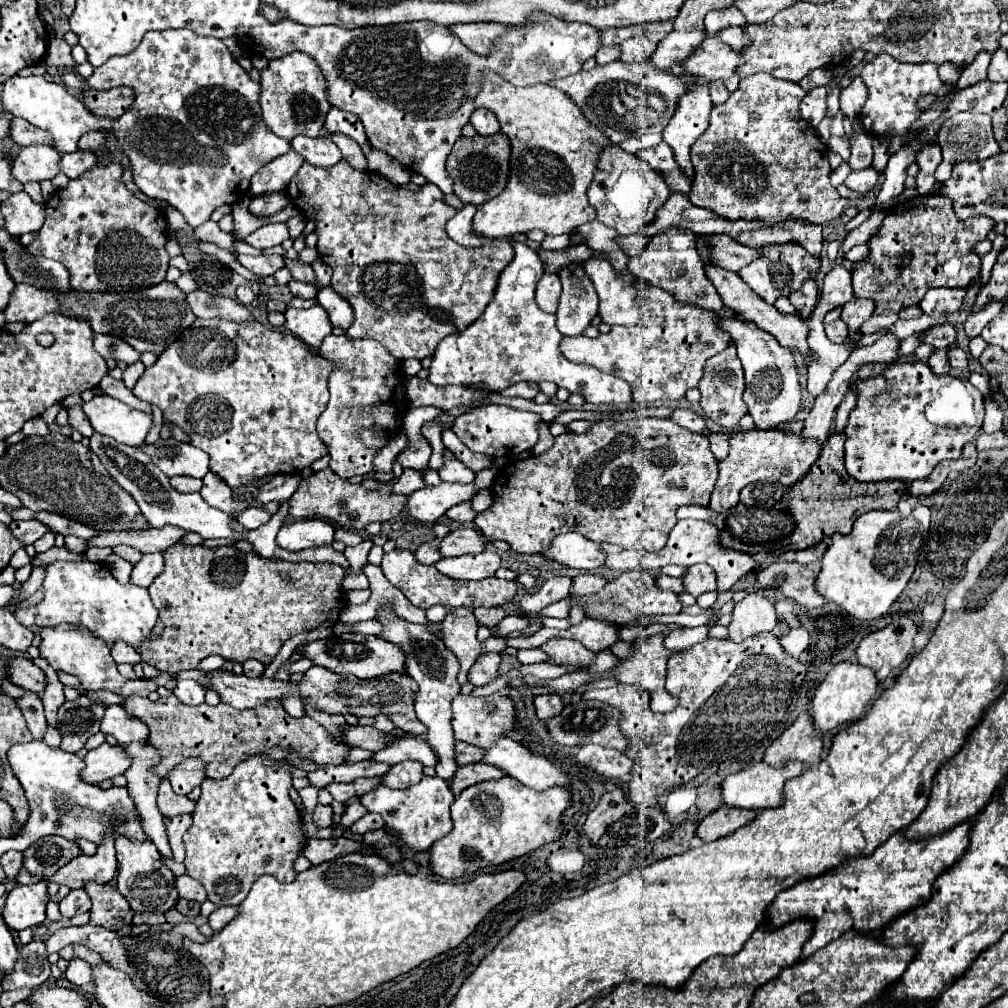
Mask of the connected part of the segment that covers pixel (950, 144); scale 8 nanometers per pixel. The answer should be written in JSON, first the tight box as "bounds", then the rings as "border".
{"bounds":[937,112,999,182],"border":[[[959,112],[955,114],[951,120],[947,120],[937,134],[937,142],[943,150],[943,162],[937,168],[937,180],[945,182],[947,176],[951,176],[951,170],[955,164],[959,162],[977,162],[977,160],[985,160],[987,156],[993,156],[999,150],[999,144],[993,138],[993,130],[991,130],[991,116],[987,114],[973,114],[973,112]]]}

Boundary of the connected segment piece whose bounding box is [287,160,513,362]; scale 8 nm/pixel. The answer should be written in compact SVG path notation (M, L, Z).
M345 160L331 168L313 168L313 164L305 162L289 182L287 194L307 220L317 222L317 250L321 254L319 258L333 270L331 286L347 298L355 310L355 324L345 334L381 342L399 362L433 356L445 336L473 324L493 300L501 270L513 260L513 248L505 240L495 240L477 250L455 244L447 236L445 224L457 210L445 204L445 194L429 182L417 192L411 192L369 170L353 170Z

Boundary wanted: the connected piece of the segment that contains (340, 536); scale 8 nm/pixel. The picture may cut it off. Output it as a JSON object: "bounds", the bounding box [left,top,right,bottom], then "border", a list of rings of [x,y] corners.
{"bounds":[335,528,363,546],"border":[[[337,528],[335,530],[335,540],[340,540],[347,546],[355,546],[363,540],[361,538],[361,534],[359,532],[355,532],[355,530],[347,530],[347,528]]]}

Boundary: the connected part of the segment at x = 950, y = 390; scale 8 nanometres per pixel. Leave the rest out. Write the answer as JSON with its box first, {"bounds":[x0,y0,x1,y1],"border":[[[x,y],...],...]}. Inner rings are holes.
{"bounds":[845,362,985,482],"border":[[[895,362],[879,376],[849,382],[849,388],[855,392],[857,404],[845,426],[845,466],[849,476],[857,482],[877,482],[889,478],[905,478],[911,482],[925,478],[941,460],[957,460],[961,456],[961,448],[975,440],[983,424],[985,406],[979,390],[951,374],[939,378],[921,362]]]}

